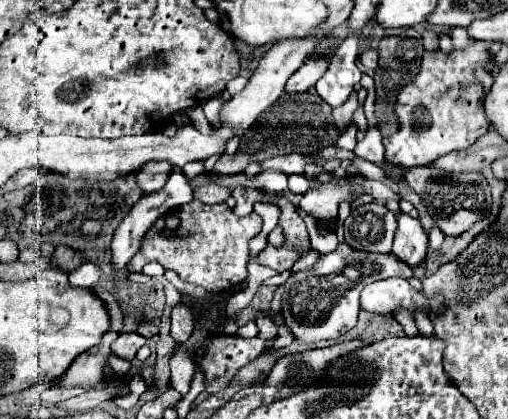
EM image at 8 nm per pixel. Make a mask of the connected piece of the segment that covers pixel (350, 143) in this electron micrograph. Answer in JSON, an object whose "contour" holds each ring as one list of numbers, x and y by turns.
{"contour":[[350,127,342,137,340,137,340,141,338,141,338,145,342,147,342,149,354,149,354,145,356,145,356,133,358,133,358,129,356,127]]}

